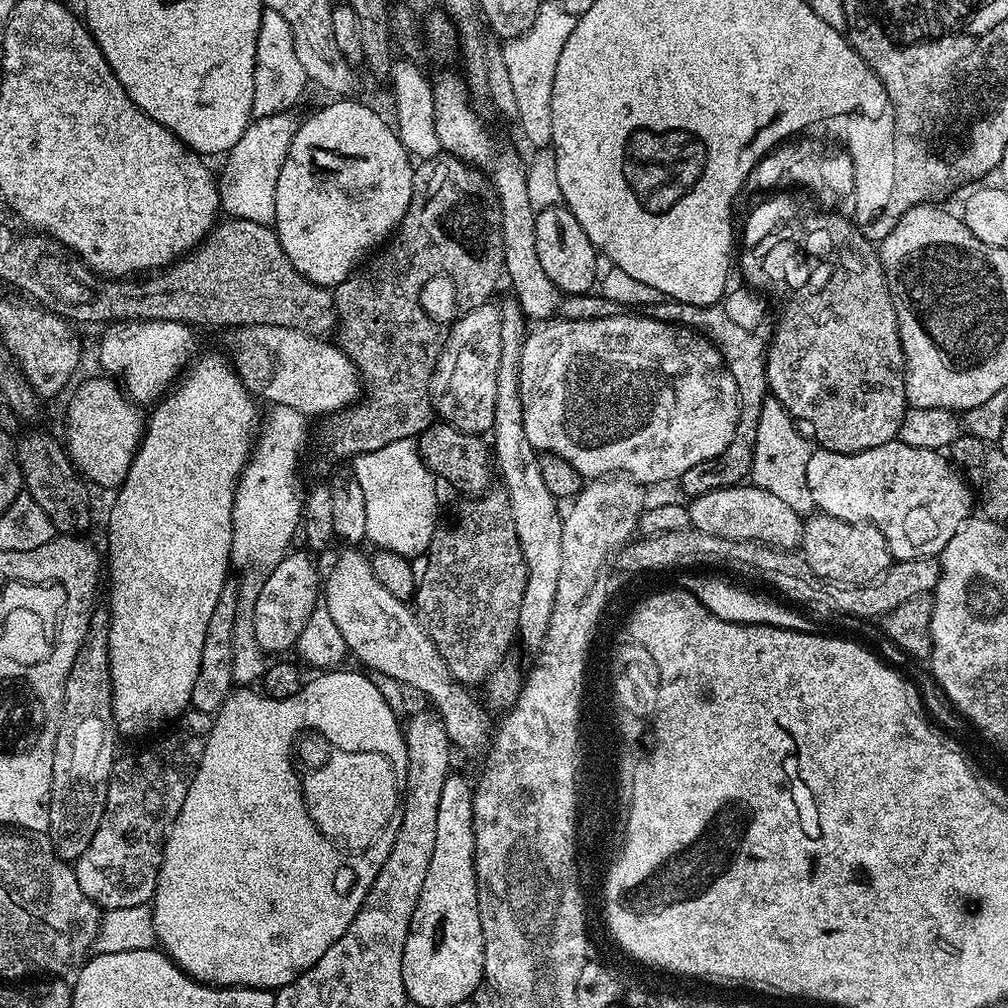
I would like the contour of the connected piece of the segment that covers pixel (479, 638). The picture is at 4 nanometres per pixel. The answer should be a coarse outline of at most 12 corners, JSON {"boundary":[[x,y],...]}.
{"boundary":[[503,495],[435,537],[414,611],[483,685],[517,639],[526,566]]}

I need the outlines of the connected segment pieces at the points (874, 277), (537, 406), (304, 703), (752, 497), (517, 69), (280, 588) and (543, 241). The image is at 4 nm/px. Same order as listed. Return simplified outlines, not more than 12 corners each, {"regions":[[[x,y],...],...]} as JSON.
{"regions":[[[880,260],[824,280],[767,345],[769,393],[825,452],[900,435]],[[647,314],[520,351],[532,449],[641,486],[740,421],[720,349]],[[363,671],[229,694],[164,841],[159,947],[279,990],[396,844]],[[751,482],[686,504],[723,540],[796,550],[801,513]],[[541,3],[502,48],[516,120],[550,144],[548,97],[574,17]],[[289,551],[263,577],[252,621],[266,654],[297,645],[322,572]],[[567,206],[537,213],[538,260],[569,296],[591,293],[596,247]]]}

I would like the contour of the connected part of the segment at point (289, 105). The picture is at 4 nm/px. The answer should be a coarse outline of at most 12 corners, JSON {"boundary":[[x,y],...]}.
{"boundary":[[265,10],[253,117],[295,109],[310,81],[292,28]]}

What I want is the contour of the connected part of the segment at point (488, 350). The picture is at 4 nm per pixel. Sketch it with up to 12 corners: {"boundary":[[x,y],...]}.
{"boundary":[[489,302],[453,324],[432,375],[434,412],[491,433],[502,314]]}

